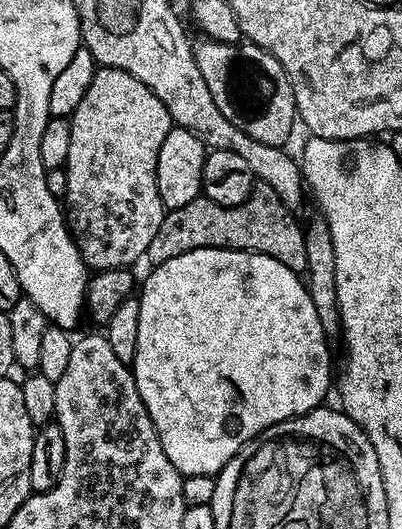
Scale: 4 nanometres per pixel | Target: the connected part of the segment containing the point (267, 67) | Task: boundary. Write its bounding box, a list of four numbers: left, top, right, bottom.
[192,38,298,148]

